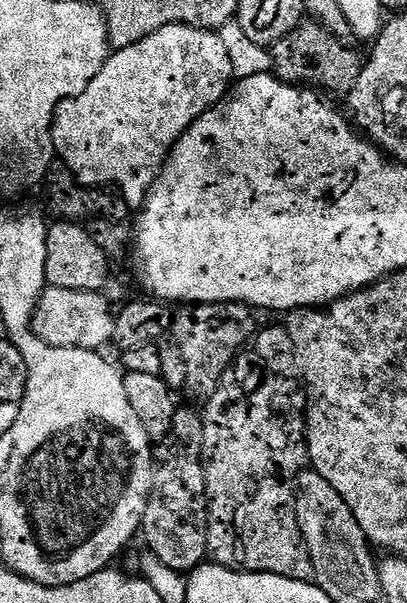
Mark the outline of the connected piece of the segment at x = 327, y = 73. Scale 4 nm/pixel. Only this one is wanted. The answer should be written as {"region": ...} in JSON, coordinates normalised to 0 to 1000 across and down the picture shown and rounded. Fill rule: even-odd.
{"region":[[[744,35],[722,51],[705,55],[666,80],[671,95],[668,123],[698,138],[722,141],[757,139],[762,146],[786,148],[811,159],[855,159],[872,141],[892,109],[889,93],[877,93],[857,80],[850,66],[830,65],[779,35]]]}

